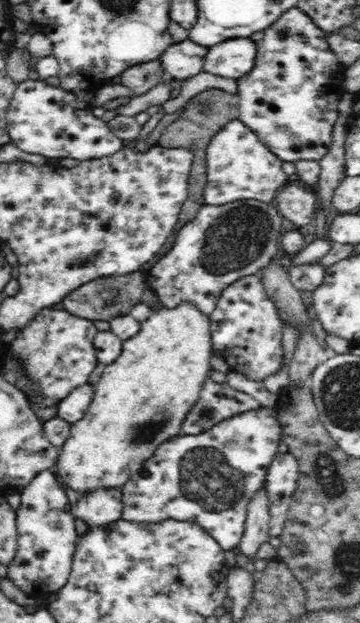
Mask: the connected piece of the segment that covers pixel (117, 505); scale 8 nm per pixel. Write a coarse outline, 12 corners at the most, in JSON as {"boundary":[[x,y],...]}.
{"boundary":[[122,489],[83,494],[70,507],[87,527],[104,527],[121,518]]}

